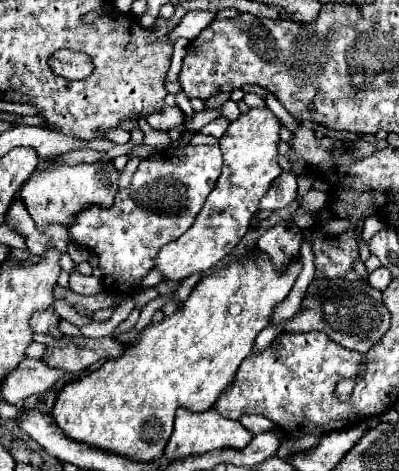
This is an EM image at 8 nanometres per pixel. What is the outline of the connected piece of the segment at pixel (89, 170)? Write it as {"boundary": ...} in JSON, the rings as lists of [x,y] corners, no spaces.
{"boundary":[[[49,157],[45,161],[51,163],[51,167],[47,167],[43,173],[33,173],[21,191],[23,203],[41,233],[51,223],[61,223],[69,227],[73,223],[73,217],[91,205],[109,207],[113,203],[117,193],[119,173],[111,161],[99,161],[91,165],[81,163],[75,167],[63,167],[59,163],[59,157]]]}

